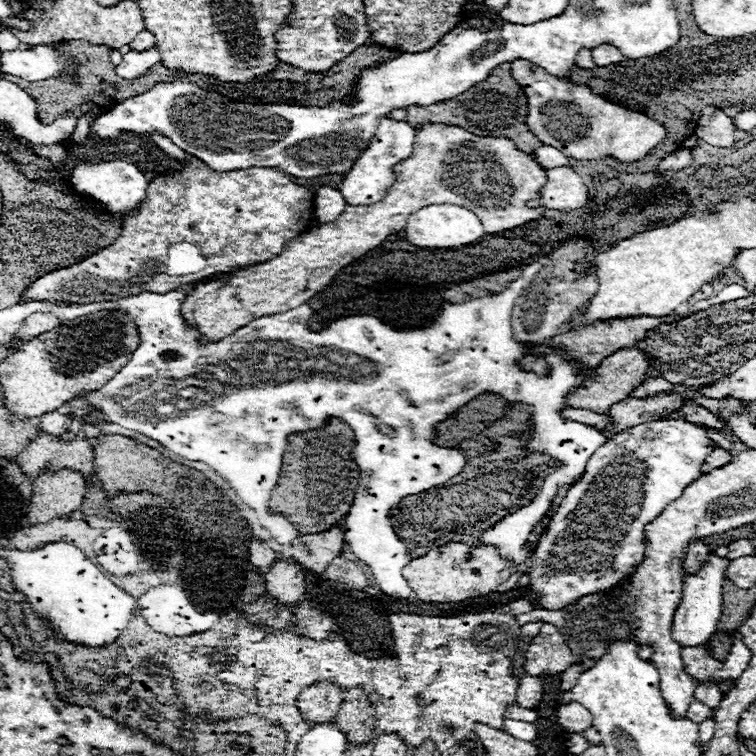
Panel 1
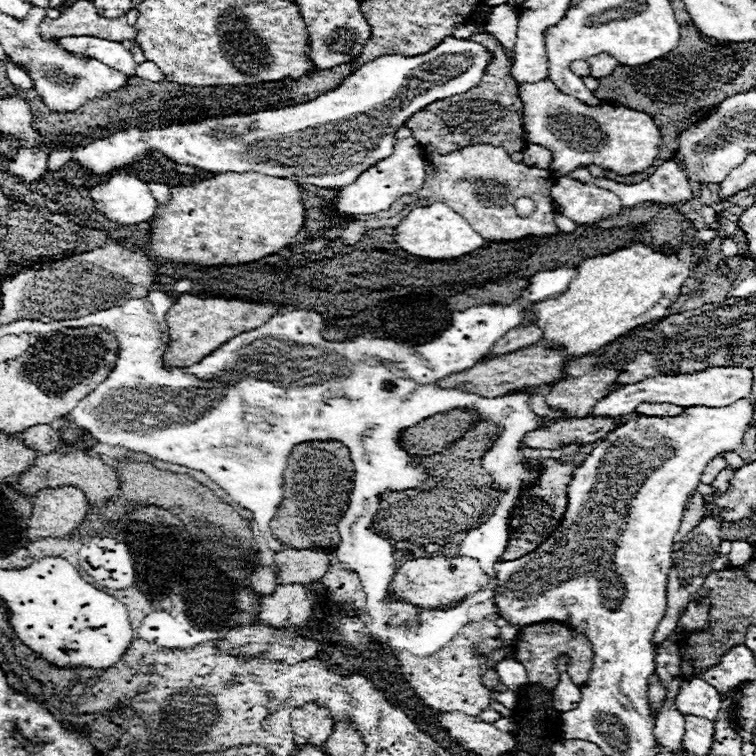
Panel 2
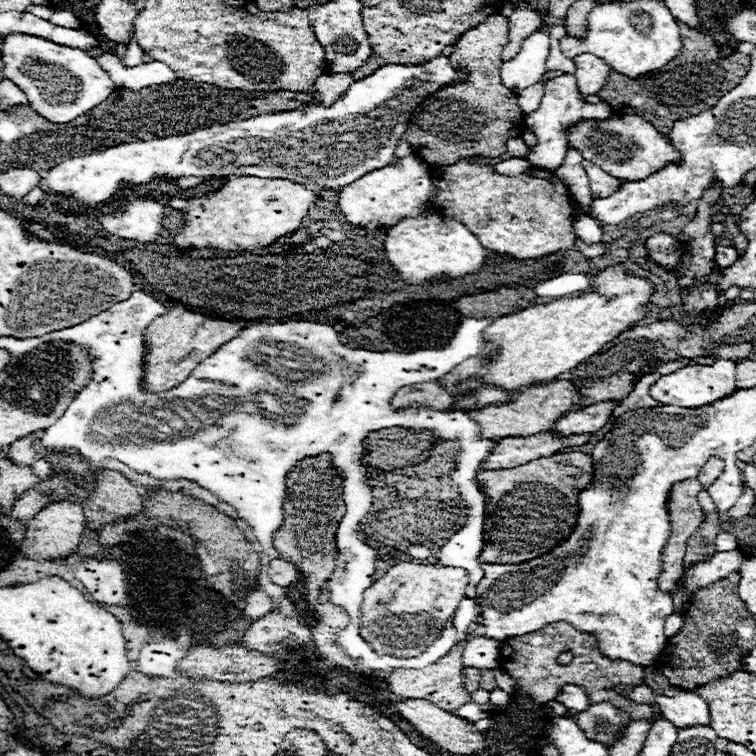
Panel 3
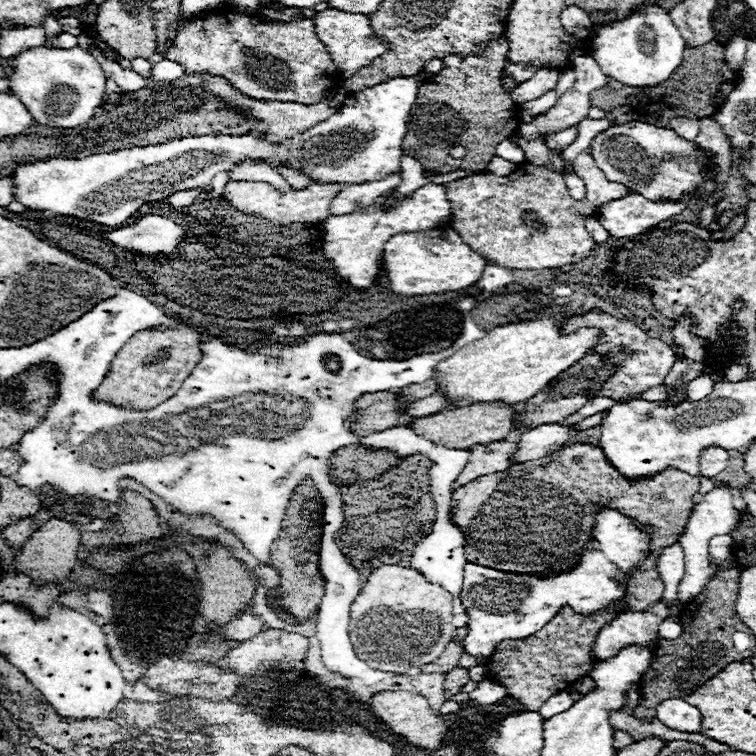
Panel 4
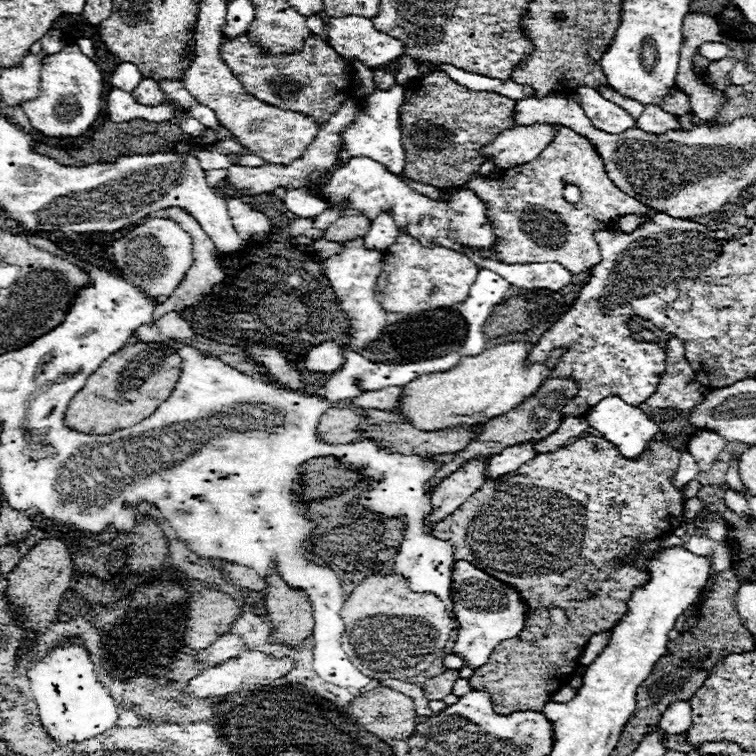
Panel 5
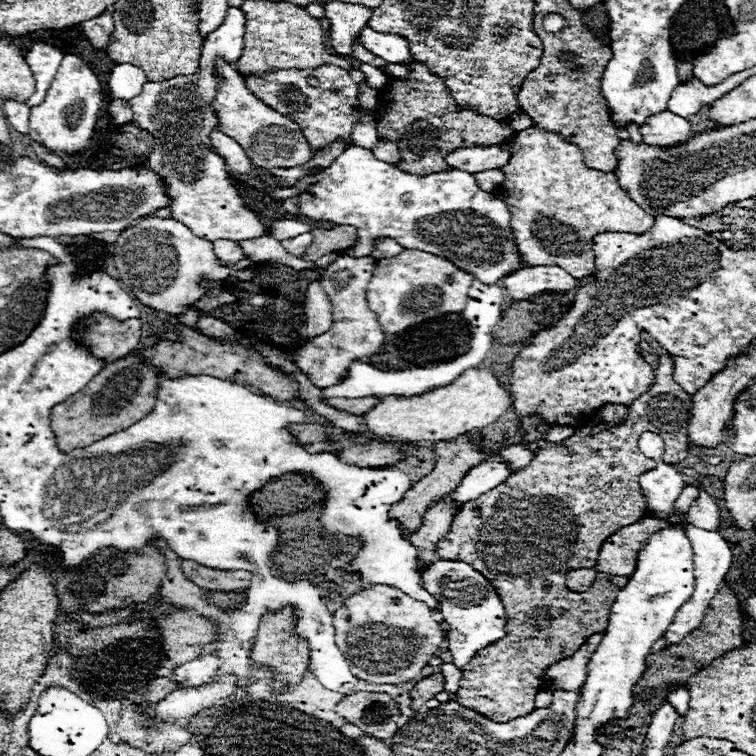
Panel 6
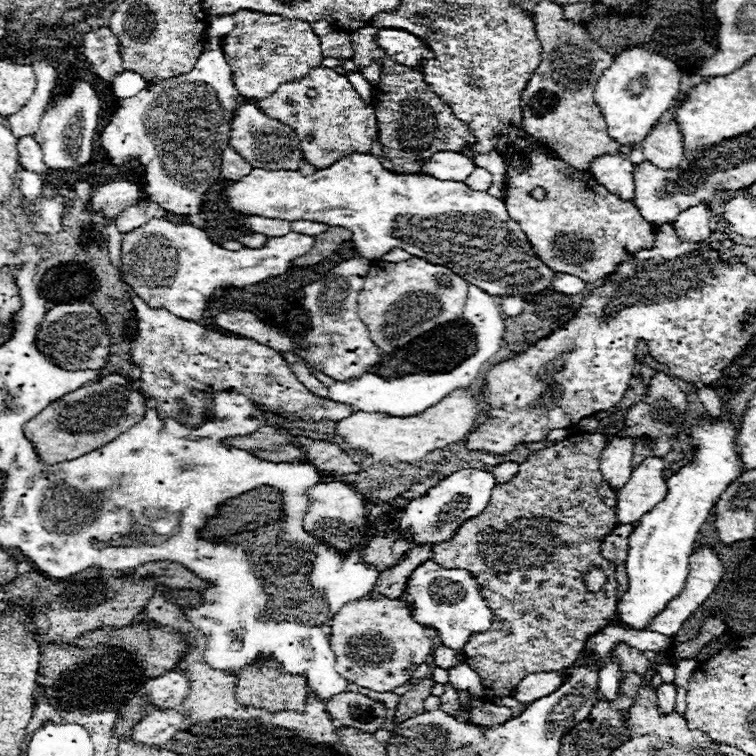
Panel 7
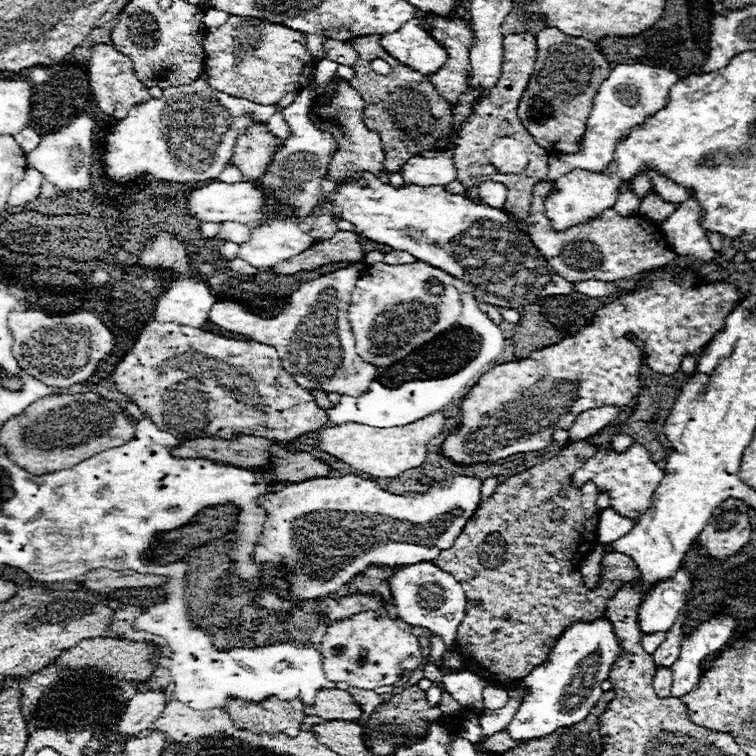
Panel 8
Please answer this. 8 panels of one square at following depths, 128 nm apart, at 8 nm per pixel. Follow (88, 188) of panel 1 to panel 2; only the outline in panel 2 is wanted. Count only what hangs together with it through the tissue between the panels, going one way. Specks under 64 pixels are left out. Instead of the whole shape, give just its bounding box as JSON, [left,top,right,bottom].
[72,38,490,226]

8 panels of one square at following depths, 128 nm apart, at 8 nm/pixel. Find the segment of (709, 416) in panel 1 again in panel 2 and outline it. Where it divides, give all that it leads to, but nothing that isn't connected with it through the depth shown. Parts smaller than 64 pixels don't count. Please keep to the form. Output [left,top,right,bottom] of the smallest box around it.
[636,404,684,416]

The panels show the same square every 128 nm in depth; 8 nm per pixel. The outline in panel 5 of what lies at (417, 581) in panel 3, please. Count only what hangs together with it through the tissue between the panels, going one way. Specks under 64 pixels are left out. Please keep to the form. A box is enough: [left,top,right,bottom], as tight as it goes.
[340,574,456,680]

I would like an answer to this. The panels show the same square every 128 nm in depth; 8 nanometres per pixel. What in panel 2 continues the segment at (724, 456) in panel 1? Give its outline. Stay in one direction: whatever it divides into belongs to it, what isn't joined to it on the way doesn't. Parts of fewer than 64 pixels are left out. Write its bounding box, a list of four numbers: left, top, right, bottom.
[700,456,728,484]

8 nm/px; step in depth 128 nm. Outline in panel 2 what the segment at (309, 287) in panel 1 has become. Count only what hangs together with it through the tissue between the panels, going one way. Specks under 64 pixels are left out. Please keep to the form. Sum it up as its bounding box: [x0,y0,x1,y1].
[162,144,560,368]

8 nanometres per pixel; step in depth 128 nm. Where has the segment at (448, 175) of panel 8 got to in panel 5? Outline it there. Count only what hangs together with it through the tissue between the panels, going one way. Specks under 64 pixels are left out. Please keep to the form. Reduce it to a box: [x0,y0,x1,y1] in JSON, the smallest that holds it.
[480,124,554,170]

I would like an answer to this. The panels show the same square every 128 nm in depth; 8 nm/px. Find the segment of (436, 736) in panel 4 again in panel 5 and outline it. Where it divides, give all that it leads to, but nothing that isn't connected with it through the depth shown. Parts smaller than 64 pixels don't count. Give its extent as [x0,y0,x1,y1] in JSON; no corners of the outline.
[350,688,416,740]

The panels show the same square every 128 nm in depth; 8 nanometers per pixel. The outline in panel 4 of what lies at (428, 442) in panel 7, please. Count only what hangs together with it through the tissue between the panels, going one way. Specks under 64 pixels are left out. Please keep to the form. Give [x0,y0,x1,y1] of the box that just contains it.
[434,312,602,408]

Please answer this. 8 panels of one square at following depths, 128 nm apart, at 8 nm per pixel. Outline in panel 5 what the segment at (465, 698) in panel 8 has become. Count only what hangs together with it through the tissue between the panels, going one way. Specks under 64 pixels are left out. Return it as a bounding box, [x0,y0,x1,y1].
[452,560,524,670]

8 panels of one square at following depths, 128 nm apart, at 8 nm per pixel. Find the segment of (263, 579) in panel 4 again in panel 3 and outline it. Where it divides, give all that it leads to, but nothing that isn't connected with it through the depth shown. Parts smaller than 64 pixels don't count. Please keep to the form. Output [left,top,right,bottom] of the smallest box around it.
[268,558,298,586]

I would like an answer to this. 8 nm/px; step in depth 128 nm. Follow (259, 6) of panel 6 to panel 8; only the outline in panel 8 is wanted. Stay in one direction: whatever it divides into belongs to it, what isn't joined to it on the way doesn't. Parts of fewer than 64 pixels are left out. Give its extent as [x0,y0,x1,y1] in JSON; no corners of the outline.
[202,16,316,104]

